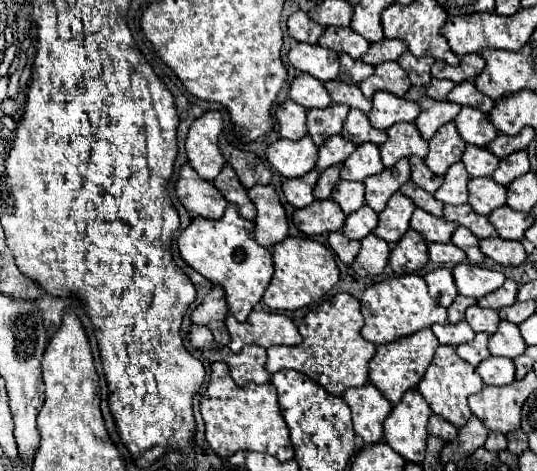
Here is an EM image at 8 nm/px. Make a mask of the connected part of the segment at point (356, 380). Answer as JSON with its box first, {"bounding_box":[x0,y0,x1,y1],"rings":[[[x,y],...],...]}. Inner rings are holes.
{"bounding_box":[267,293,375,395],"rings":[[[339,293],[319,305],[315,305],[299,325],[299,333],[303,343],[297,347],[275,345],[267,349],[267,365],[269,373],[277,373],[281,369],[295,369],[305,373],[309,379],[325,387],[331,395],[343,395],[349,387],[361,387],[367,383],[367,367],[375,355],[375,345],[365,341],[359,335],[363,327],[363,315],[359,311],[359,301],[349,293]]]}

